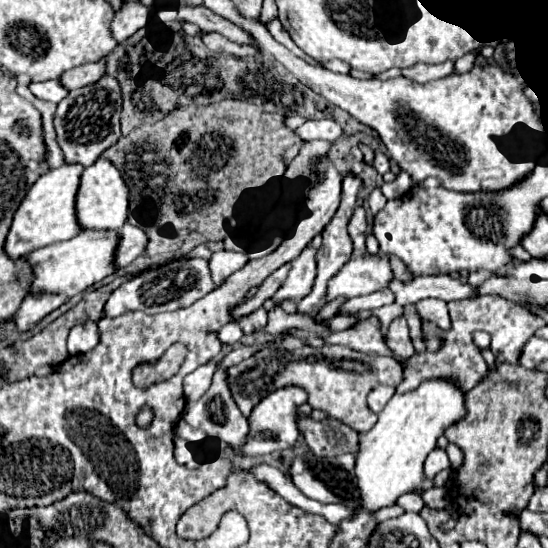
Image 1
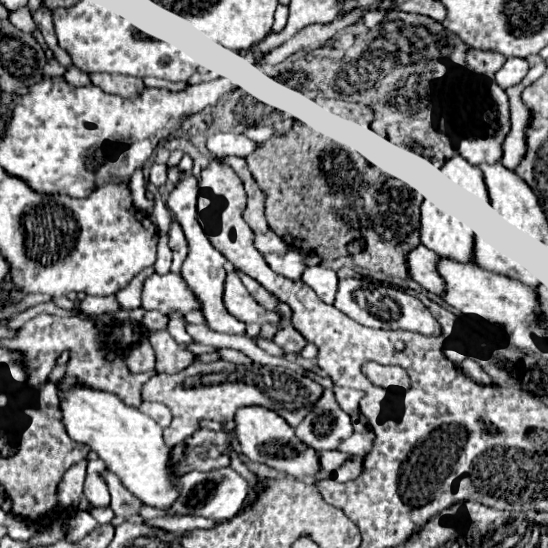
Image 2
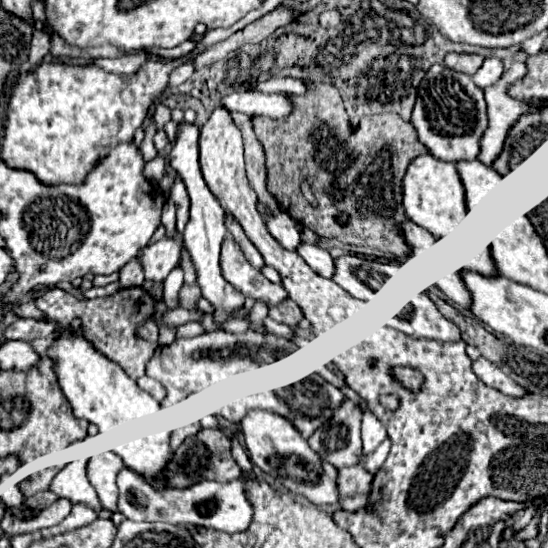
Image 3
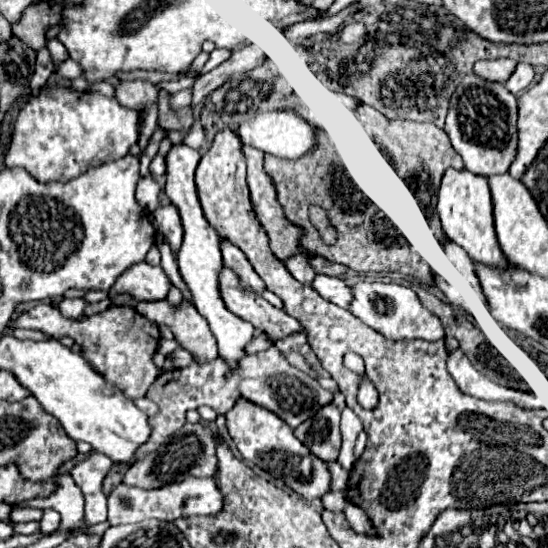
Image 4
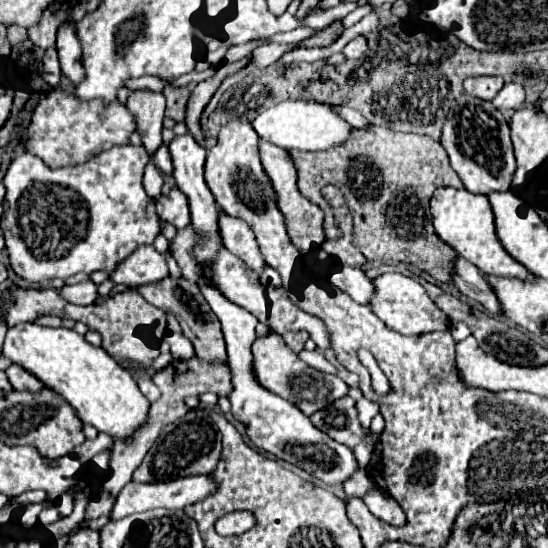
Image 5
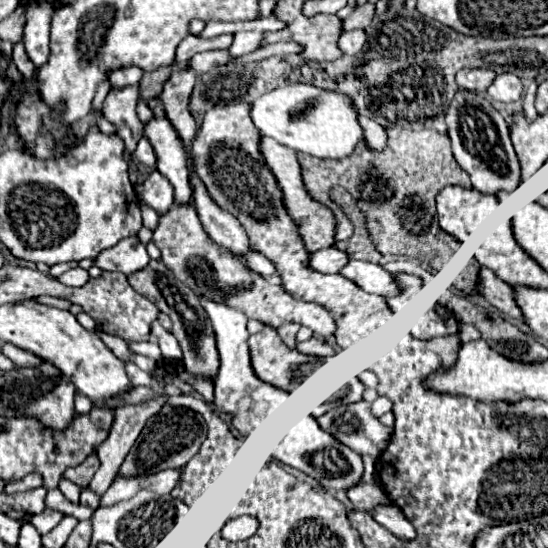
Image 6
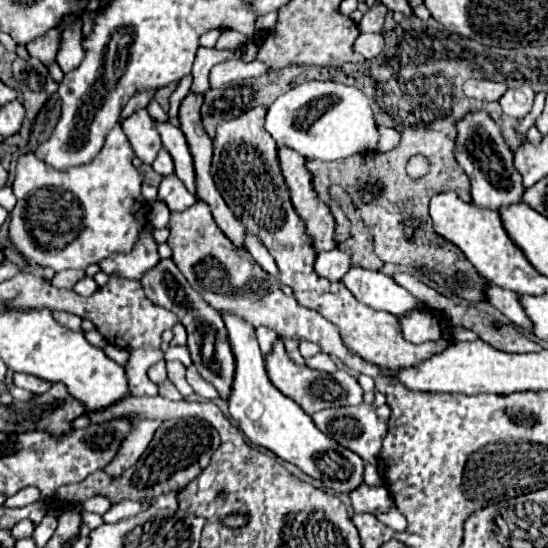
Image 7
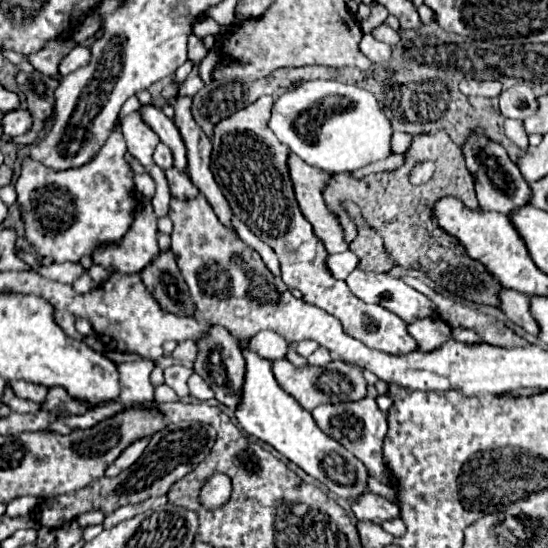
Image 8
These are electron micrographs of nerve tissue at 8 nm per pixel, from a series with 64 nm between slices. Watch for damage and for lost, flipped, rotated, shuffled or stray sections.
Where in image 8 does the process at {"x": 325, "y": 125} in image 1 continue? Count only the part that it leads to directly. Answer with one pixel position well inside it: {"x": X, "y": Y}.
{"x": 334, "y": 126}

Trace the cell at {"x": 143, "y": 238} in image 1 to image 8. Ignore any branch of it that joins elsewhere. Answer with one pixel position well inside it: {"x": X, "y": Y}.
{"x": 517, "y": 306}

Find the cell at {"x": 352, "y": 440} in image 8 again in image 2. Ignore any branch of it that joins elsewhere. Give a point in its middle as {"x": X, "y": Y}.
{"x": 327, "y": 428}

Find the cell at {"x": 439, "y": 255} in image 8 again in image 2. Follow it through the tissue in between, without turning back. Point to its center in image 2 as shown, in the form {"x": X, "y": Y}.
{"x": 322, "y": 195}

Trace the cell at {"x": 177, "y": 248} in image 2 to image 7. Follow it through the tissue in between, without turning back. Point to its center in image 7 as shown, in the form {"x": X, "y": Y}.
{"x": 176, "y": 197}

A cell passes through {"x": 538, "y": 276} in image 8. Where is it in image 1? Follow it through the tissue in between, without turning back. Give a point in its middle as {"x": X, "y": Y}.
{"x": 102, "y": 197}

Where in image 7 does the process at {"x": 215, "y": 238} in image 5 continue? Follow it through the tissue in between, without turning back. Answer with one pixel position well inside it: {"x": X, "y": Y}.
{"x": 174, "y": 141}

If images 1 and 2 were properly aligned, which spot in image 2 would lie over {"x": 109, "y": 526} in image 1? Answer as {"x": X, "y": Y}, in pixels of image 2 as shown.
{"x": 433, "y": 532}

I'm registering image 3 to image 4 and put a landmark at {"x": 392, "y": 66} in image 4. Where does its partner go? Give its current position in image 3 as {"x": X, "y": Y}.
{"x": 368, "y": 55}

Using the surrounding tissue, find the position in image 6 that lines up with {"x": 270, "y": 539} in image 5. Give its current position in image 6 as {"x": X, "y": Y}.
{"x": 271, "y": 544}

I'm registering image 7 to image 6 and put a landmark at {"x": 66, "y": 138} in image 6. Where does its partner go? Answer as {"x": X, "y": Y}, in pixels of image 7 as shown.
{"x": 86, "y": 143}

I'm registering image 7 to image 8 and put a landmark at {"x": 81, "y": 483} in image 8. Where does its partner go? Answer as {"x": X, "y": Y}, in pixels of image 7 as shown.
{"x": 82, "y": 476}

